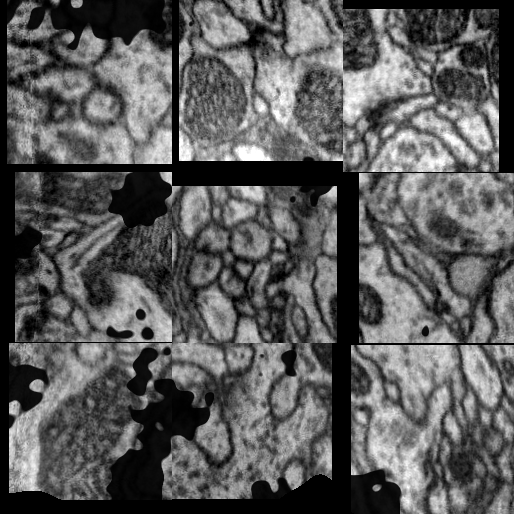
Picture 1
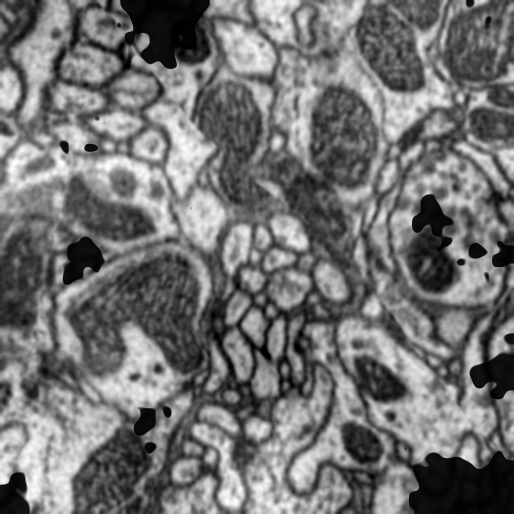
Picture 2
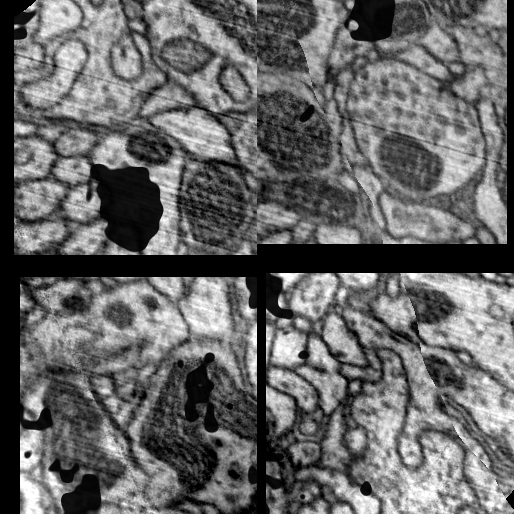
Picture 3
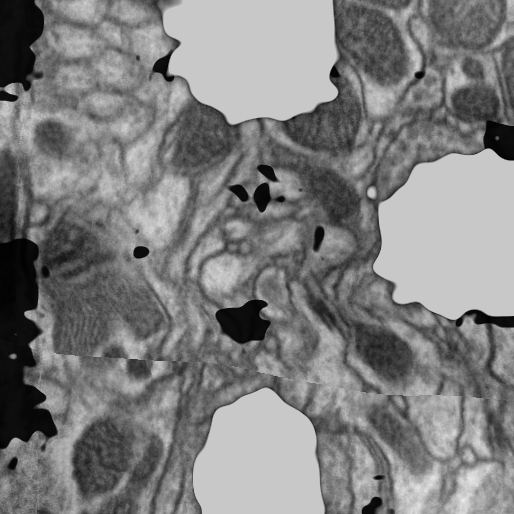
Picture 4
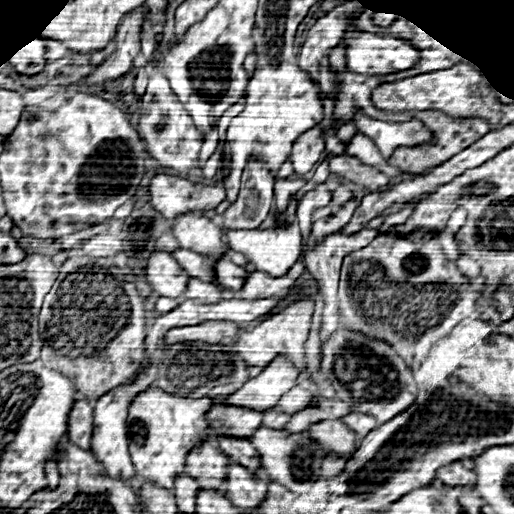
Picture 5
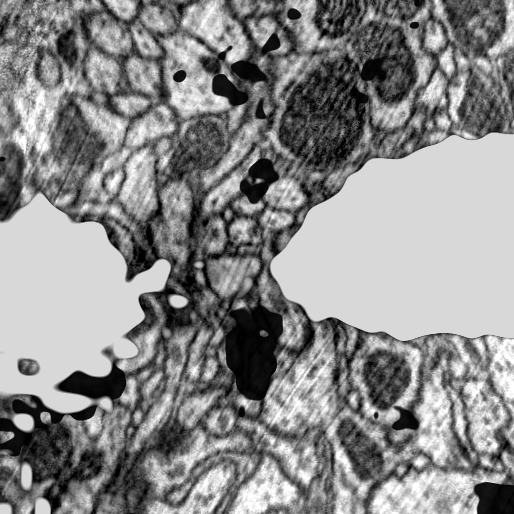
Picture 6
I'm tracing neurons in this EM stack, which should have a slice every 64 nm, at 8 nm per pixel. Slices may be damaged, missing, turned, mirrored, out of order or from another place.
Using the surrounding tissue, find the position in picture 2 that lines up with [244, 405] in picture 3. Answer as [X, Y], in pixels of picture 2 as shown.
[186, 339]

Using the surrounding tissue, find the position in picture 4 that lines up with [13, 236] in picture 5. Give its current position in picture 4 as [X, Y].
[426, 108]

